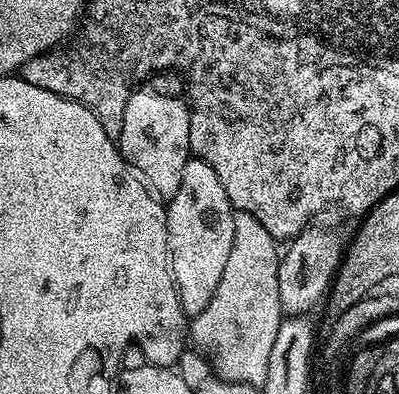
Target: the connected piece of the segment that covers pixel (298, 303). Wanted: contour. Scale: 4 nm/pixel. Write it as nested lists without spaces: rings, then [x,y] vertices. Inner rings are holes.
[[[315,220],[290,241],[279,266],[279,300],[282,313],[306,315],[326,297],[344,255],[345,240],[324,220]]]

